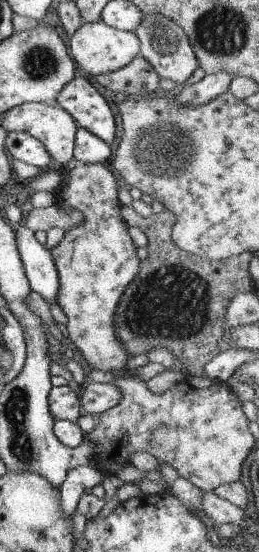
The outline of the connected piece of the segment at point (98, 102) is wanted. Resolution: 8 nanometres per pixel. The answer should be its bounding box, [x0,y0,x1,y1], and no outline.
[56,76,116,146]

